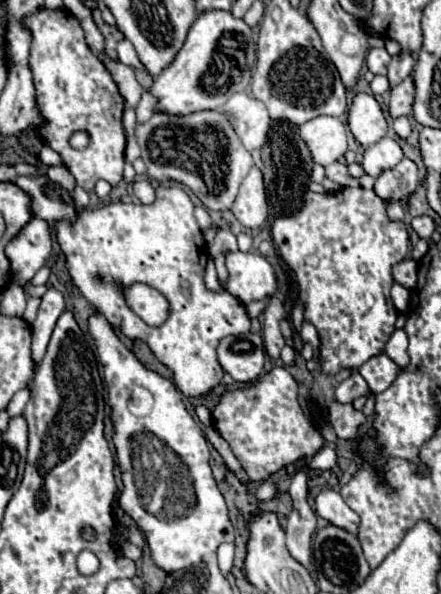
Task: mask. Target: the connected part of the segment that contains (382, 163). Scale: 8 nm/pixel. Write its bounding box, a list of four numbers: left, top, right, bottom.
[361,137,403,177]

